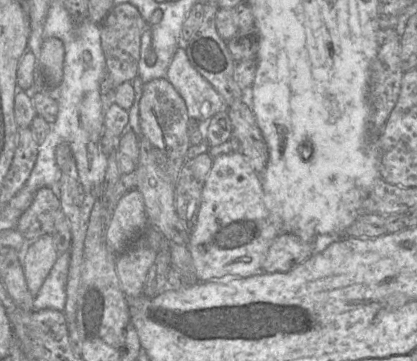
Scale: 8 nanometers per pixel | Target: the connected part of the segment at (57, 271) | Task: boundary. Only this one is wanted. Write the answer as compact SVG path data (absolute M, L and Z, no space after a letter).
M70 252L59 254L39 292L33 297L33 310L55 309L63 312L66 304L66 283Z

